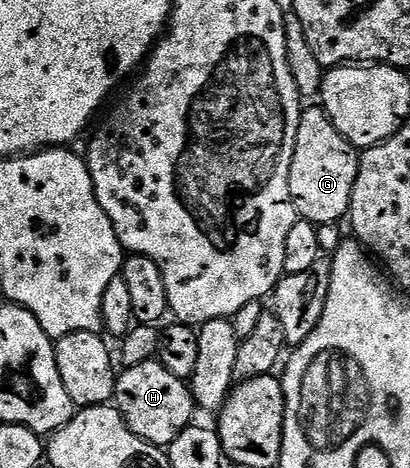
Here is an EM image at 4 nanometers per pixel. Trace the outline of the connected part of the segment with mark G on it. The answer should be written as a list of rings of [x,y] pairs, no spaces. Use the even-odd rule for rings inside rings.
[[[305,107],[298,122],[298,138],[294,142],[294,158],[290,162],[290,198],[299,219],[314,225],[336,224],[349,215],[352,191],[358,178],[361,153],[342,134],[324,112],[323,107]]]

